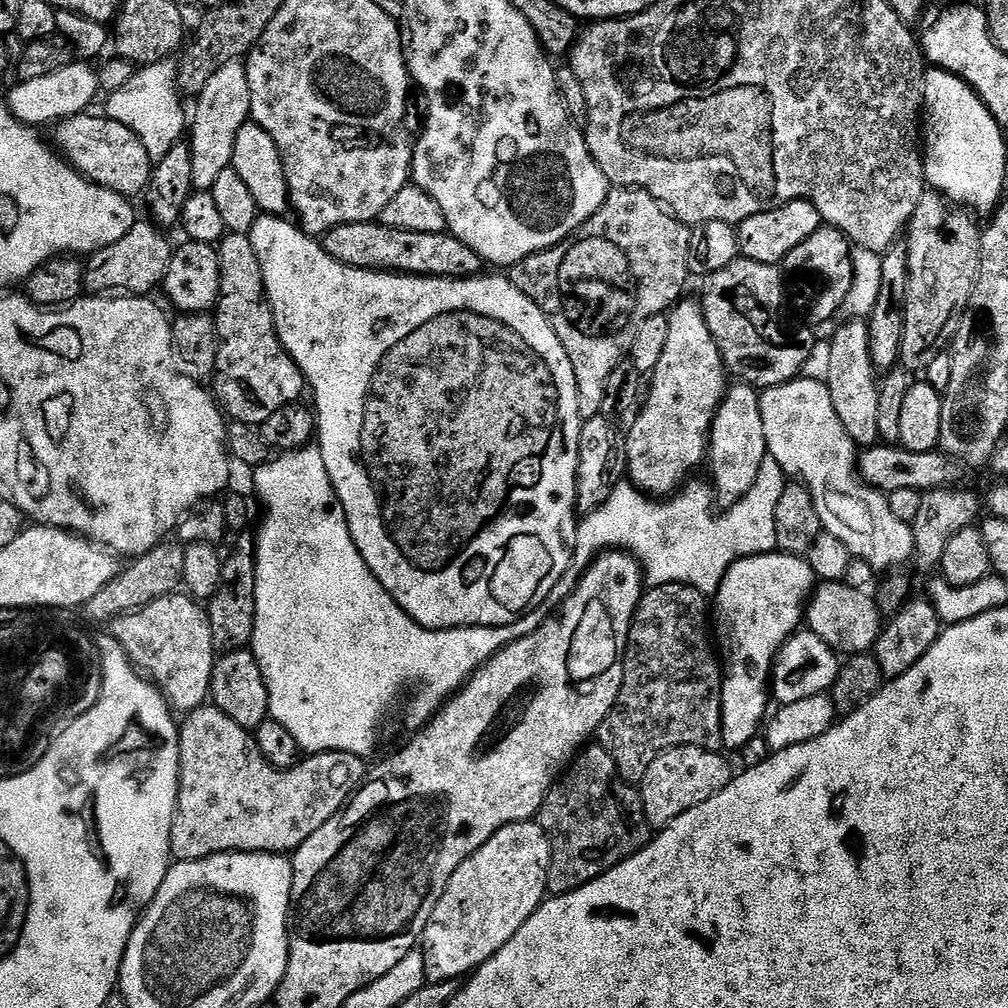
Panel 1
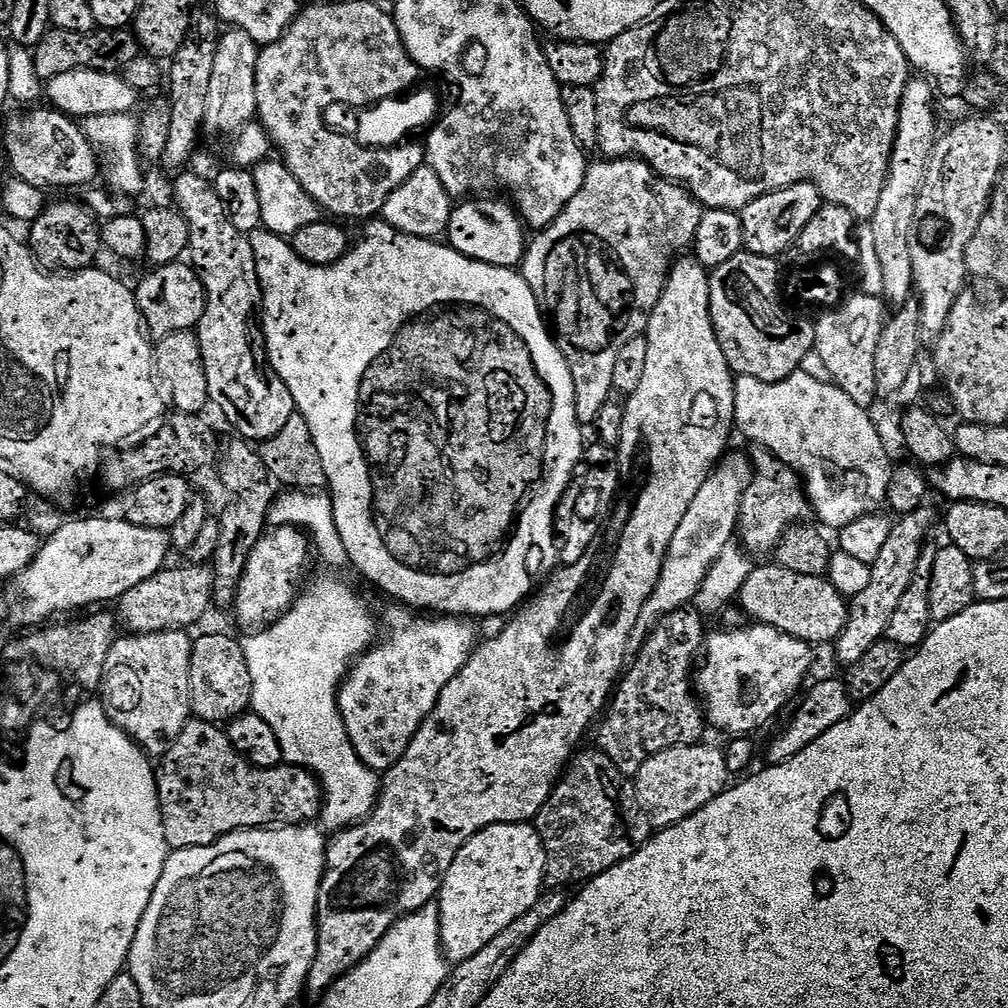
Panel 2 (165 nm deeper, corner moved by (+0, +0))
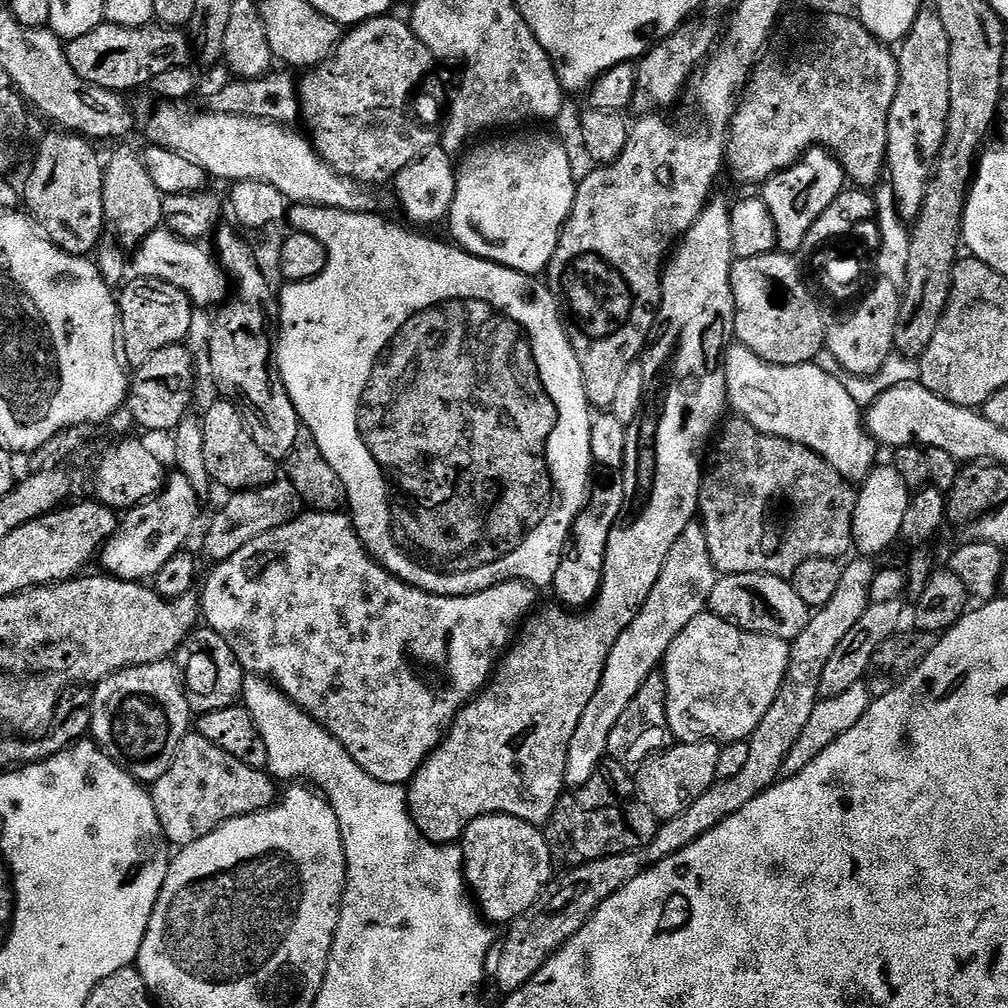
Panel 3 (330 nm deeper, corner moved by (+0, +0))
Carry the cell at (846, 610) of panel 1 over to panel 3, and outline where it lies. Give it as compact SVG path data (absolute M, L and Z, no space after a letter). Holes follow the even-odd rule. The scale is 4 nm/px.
M761 572L733 576L721 575L708 599L707 611L713 612L718 618L730 621L731 624L737 624L745 632L760 632L763 636L777 636L789 642L795 640L798 634L802 634L802 630L806 630L810 619L808 604L802 602L802 598L798 598L798 594L785 577L771 576Z

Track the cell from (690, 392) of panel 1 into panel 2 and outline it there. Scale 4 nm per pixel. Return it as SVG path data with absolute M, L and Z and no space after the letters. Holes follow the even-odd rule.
M695 258L677 259L672 266L672 273L668 276L664 293L660 295L658 306L652 311L652 319L648 321L646 337L649 342L649 358L646 362L646 372L636 392L629 395L623 405L625 421L622 422L621 428L624 434L640 432L640 453L637 454L636 460L648 473L645 474L644 485L641 486L640 493L636 496L636 505L632 508L632 517L629 518L628 525L625 526L624 533L620 536L620 545L616 548L616 557L609 564L600 564L600 560L595 554L589 554L574 564L561 567L555 573L557 576L540 593L537 591L531 597L530 602L525 603L511 617L511 619L513 618L512 621L510 619L507 621L504 631L495 633L491 638L488 638L485 644L483 641L472 653L472 656L466 662L466 666L462 666L462 670L458 670L458 674L454 674L454 678L450 678L450 682L446 682L446 690L442 690L434 710L424 719L418 734L414 734L406 754L402 754L398 763L383 773L380 797L376 800L376 809L360 823L352 825L351 828L337 831L333 835L336 837L331 837L328 840L328 857L324 863L324 880L320 884L317 952L306 985L309 993L311 991L318 992L318 994L328 992L341 976L346 975L357 964L367 959L379 947L388 931L400 920L411 912L417 912L419 908L425 908L427 904L433 903L437 899L444 883L444 876L450 870L458 850L462 846L466 846L466 842L470 838L474 838L474 834L478 834L495 824L523 824L535 821L536 816L542 810L542 806L550 798L553 788L556 787L557 780L567 769L574 753L581 747L581 745L579 746L580 739L587 734L592 719L596 715L599 717L609 707L610 697L613 695L614 689L626 668L624 655L628 652L628 639L631 638L632 631L638 628L642 610L648 599L651 598L656 583L660 580L664 557L668 555L670 542L674 538L674 534L678 534L678 526L682 526L682 518L686 518L686 512L690 510L690 502L694 502L694 498L698 498L698 490L702 490L702 482L706 482L708 475L713 472L716 465L724 459L729 451L728 439L731 438L732 432L734 436L736 382L732 367L728 364L726 354L722 350L714 330L710 308L709 275L709 269L703 268Z

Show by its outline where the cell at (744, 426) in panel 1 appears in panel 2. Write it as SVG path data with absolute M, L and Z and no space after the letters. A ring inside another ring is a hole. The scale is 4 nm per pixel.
M735 450L729 451L724 459L702 482L702 490L698 490L698 498L690 502L690 510L686 518L682 518L682 526L678 526L678 534L668 547L668 555L664 557L662 574L651 598L640 615L640 624L655 625L664 617L680 608L687 608L699 597L700 587L708 577L708 572L733 543L740 523L740 507L744 496L752 484L752 461ZM733 536L733 540L732 540Z

